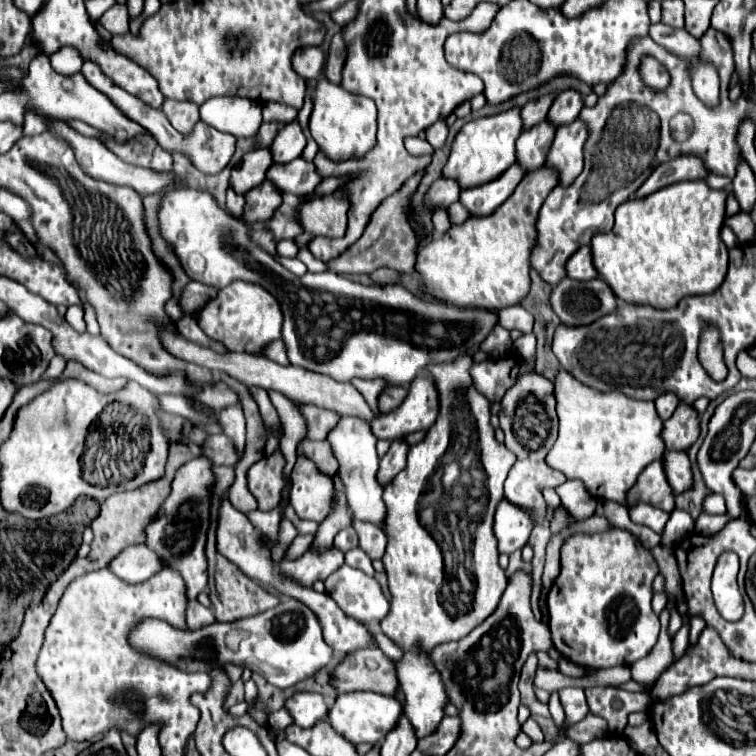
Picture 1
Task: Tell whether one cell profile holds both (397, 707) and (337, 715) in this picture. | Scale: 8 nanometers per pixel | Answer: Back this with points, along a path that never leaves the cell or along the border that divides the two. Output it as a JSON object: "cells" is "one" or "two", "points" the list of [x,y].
{"cells":"one","points":[[356,718]]}

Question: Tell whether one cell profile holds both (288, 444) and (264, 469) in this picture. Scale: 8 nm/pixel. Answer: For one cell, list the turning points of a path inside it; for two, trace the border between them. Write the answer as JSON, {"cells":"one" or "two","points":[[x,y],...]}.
{"cells":"two","points":[[279,447],[286,458],[286,469],[284,469],[284,475],[286,475],[286,479],[289,480]]}

